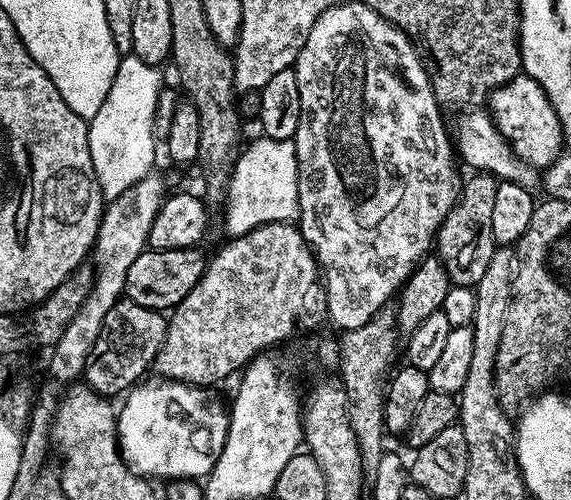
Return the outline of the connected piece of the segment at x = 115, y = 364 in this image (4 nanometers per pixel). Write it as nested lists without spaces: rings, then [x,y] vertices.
[[[128,299],[117,301],[115,307],[107,311],[107,319],[103,319],[103,331],[99,331],[95,347],[91,347],[83,374],[84,384],[101,397],[110,399],[116,398],[116,393],[121,395],[132,389],[150,372],[165,338],[166,328],[167,317],[164,312],[139,307],[139,303]]]

